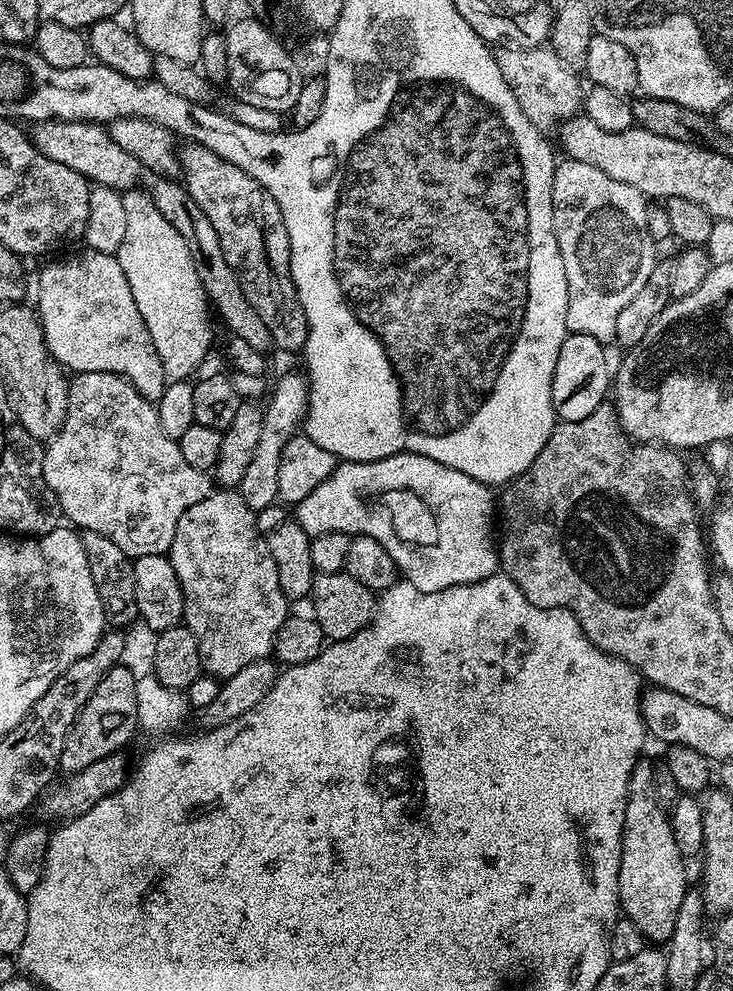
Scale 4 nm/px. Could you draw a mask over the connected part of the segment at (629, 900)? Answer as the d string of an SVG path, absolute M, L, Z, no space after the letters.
M647 758L636 761L628 783L628 801L626 802L626 818L622 834L622 854L618 870L618 890L620 891L620 906L623 915L644 935L645 941L666 942L674 934L674 922L678 918L678 910L682 906L682 898L690 890L688 872L684 869L686 857L674 843L674 830L669 813L658 806L658 798L654 794L654 764Z

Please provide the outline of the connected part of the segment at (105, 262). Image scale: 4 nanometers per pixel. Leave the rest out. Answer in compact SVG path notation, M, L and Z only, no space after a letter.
M89 248L83 251L50 263L38 276L36 312L43 326L48 352L59 361L61 367L73 373L104 372L124 376L147 401L156 403L165 392L168 379L158 350L146 329L145 320L138 312L134 294L122 272L120 259L109 252Z

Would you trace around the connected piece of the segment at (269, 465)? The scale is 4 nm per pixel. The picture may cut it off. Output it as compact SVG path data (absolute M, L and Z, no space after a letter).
M290 372L279 378L274 386L270 400L265 403L261 437L257 443L257 453L249 469L243 474L239 493L250 508L257 512L271 507L278 499L278 469L281 452L295 435L299 433L307 419L309 404L309 386L305 373Z

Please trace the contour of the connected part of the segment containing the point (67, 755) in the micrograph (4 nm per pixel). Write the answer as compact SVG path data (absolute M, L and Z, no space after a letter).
M117 666L98 682L94 694L80 708L74 723L68 727L66 746L62 746L62 758L59 771L73 774L86 770L103 756L111 756L121 751L120 747L138 732L138 698L136 697L137 673L132 673L125 666Z

